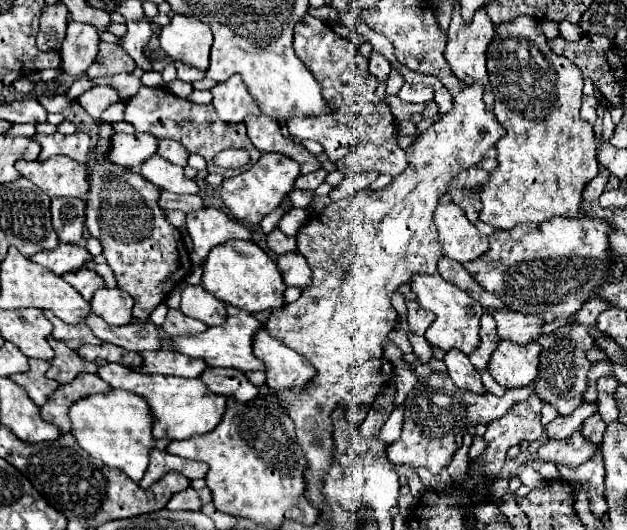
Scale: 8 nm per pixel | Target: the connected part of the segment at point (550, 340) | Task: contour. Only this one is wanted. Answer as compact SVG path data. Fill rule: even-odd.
M595 292L573 316L575 320L571 324L561 326L551 334L541 334L537 340L543 350L539 354L539 376L533 384L535 394L545 404L551 404L559 412L559 416L569 416L583 402L583 394L589 382L587 372L591 368L591 362L587 360L587 350L595 346L595 338L589 334L589 330L597 328L597 316L607 308L609 308L609 302Z

